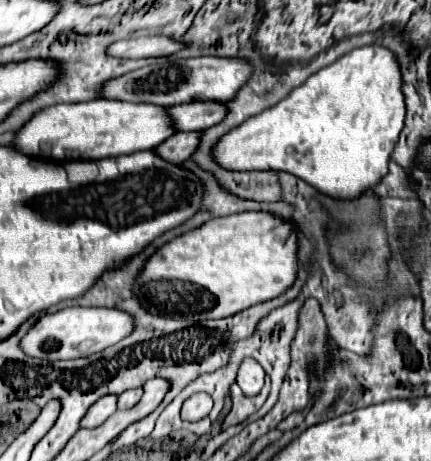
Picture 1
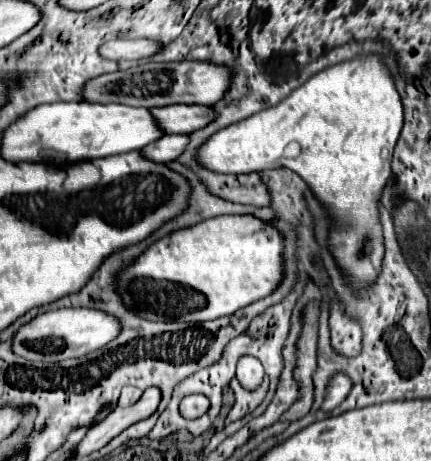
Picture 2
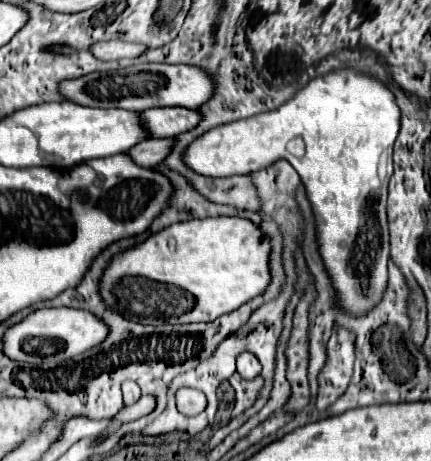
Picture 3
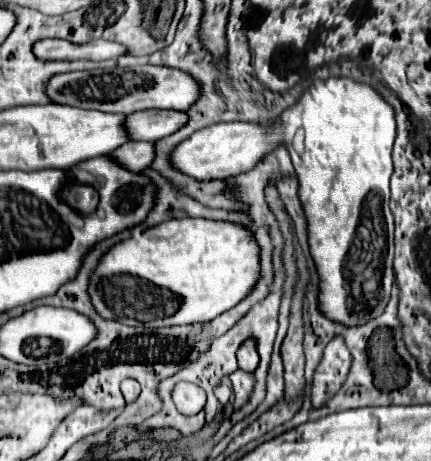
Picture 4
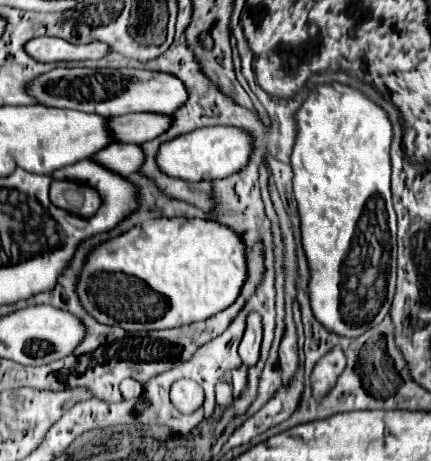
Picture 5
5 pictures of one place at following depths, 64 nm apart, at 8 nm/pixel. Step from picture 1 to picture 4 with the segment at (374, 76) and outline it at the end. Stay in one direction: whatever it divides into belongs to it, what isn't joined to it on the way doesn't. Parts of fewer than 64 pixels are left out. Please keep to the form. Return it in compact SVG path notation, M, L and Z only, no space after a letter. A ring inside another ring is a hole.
M330 76L328 80L314 80L310 88L304 90L300 100L292 104L292 108L284 110L266 126L258 122L228 122L194 132L172 152L172 164L196 180L226 180L252 170L278 146L286 146L300 182L298 194L308 218L310 254L320 274L320 310L324 310L330 320L342 322L346 326L360 326L384 312L392 290L394 220L388 208L388 182L392 176L394 138L394 108L380 96L380 92L376 92L370 84L356 82L352 78ZM300 128L306 132L306 150L302 156L288 148Z

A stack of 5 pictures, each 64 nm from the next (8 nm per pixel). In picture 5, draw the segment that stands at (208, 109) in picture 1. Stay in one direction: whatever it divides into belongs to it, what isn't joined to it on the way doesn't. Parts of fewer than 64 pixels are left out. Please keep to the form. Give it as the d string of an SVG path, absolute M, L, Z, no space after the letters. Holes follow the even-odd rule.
M136 112L136 114L124 114L110 118L112 134L118 142L132 142L132 144L144 144L148 140L154 140L156 136L164 134L172 126L172 116L156 114L156 112Z

